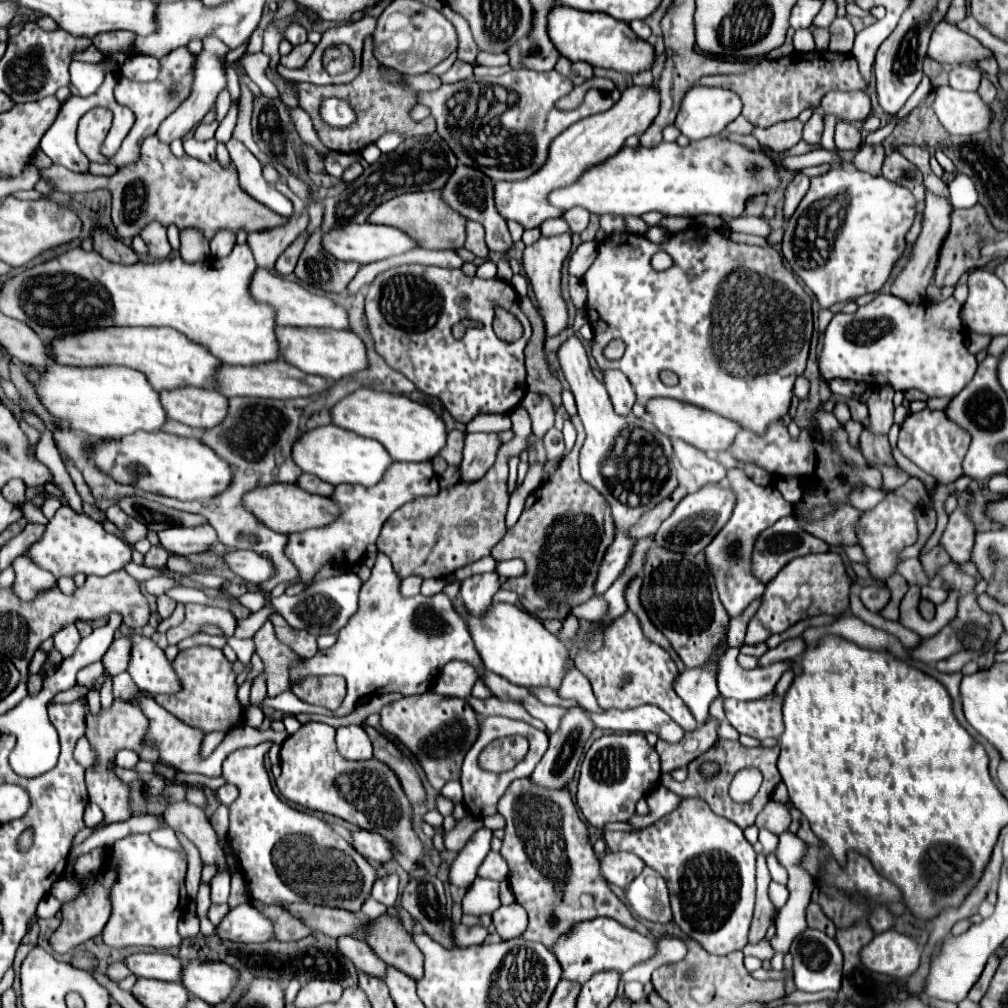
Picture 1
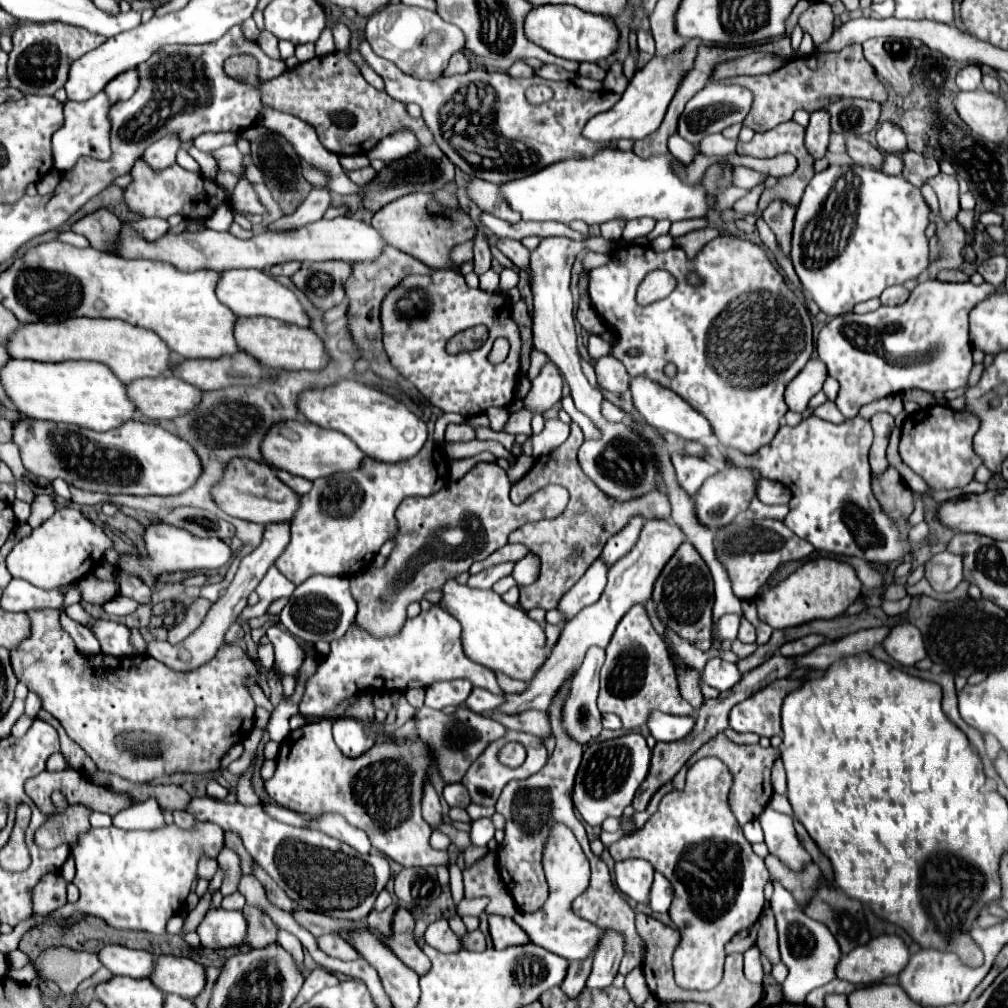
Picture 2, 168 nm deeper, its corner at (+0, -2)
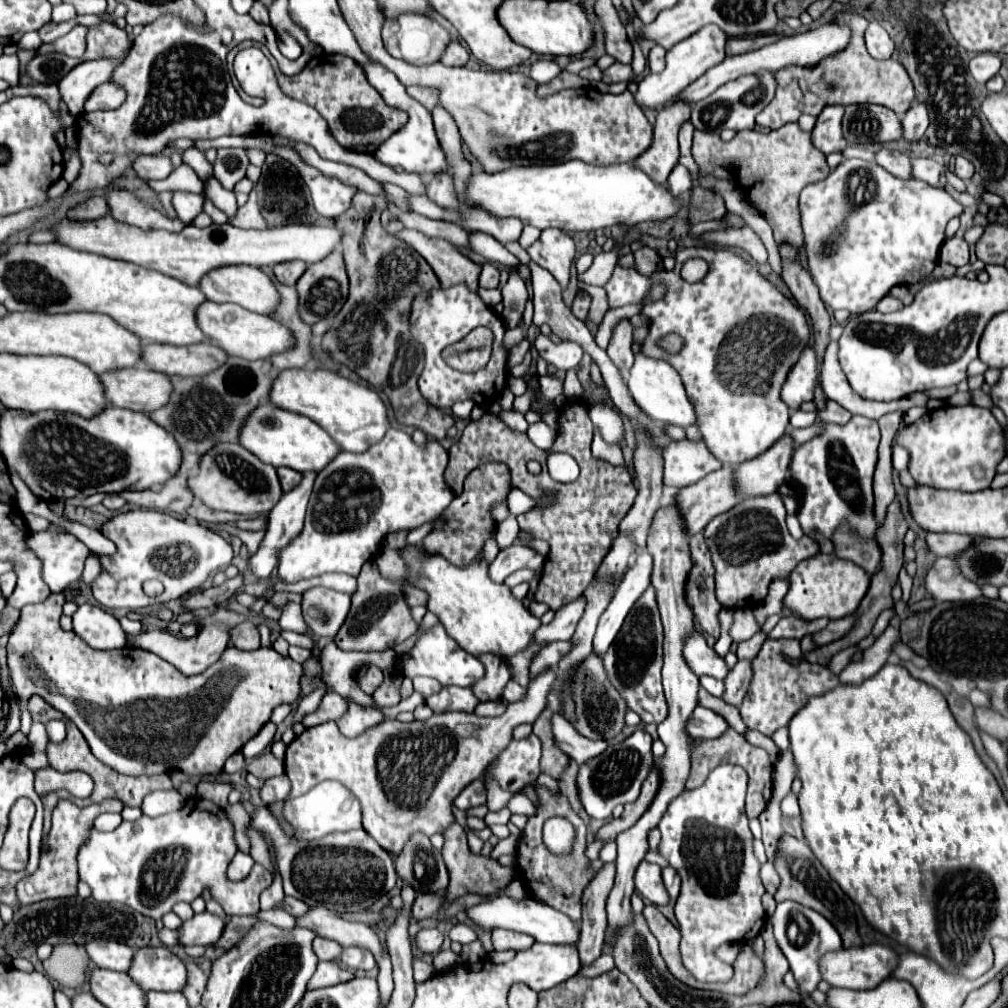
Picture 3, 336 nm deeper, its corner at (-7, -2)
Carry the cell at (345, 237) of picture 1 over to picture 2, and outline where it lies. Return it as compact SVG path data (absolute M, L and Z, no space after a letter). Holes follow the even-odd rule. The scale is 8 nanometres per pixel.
M336 217L332 221L320 219L300 231L292 231L286 235L276 233L258 233L250 241L242 241L232 237L230 233L218 233L212 229L204 229L202 233L180 233L180 235L164 235L160 241L144 241L144 239L124 239L120 241L120 251L124 251L126 259L160 259L168 261L182 271L196 271L198 267L212 267L214 271L226 269L264 269L284 261L330 261L340 259L348 263L358 261L374 261L380 257L384 249L384 237L372 225L364 221L356 221L350 217Z

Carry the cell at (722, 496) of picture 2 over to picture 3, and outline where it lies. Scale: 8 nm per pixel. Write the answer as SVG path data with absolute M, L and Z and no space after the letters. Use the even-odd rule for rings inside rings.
M785 433L769 451L759 457L745 461L735 471L737 491L743 499L775 493L789 473L789 463L793 455L793 439Z

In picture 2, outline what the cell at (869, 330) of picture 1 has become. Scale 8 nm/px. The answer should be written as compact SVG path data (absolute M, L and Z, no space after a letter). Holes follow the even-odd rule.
M930 279L930 281L924 281L920 283L908 297L906 303L902 305L894 305L894 307L878 307L876 311L872 313L866 313L866 315L856 315L856 313L846 313L846 315L840 315L840 317L834 317L832 321L828 321L820 335L818 335L818 357L826 363L828 367L828 375L834 377L838 383L840 383L840 393L838 397L834 399L836 407L840 409L840 413L846 417L846 419L854 419L858 415L858 409L866 403L872 403L876 399L882 399L886 395L892 395L892 393L902 393L902 391L908 391L908 389L922 389L922 391L930 391L930 393L936 393L936 391L950 391L950 389L958 389L958 387L966 387L968 385L968 375L970 375L970 369L972 369L972 347L970 347L970 339L968 339L968 313L970 309L980 303L980 299L984 299L984 295L988 295L988 291L994 291L994 285L990 283L982 283L982 285L972 285L970 281L968 283L942 283L942 281L936 281L936 279Z

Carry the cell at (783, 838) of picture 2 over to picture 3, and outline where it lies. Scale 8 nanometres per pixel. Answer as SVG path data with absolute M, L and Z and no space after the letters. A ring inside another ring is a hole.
M789 793L783 801L781 801L781 811L785 817L797 817L799 815L799 805L797 805L797 795Z

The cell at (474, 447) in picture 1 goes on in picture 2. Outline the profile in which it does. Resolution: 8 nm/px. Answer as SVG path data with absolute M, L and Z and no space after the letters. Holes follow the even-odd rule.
M520 409L520 411L516 411L516 413L512 413L512 415L510 415L510 419L508 419L508 423L504 425L504 429L502 429L502 431L510 433L510 435L524 433L526 437L530 437L530 435L532 435L530 421L532 421L532 413L530 413L530 411Z

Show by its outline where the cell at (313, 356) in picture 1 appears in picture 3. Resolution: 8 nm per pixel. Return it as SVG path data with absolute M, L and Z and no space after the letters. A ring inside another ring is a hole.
M203 301L195 311L195 321L205 337L209 337L217 347L221 347L227 355L235 355L247 361L265 359L267 355L281 353L293 345L293 335L281 323L273 321L267 315L251 313L235 303L213 303Z

